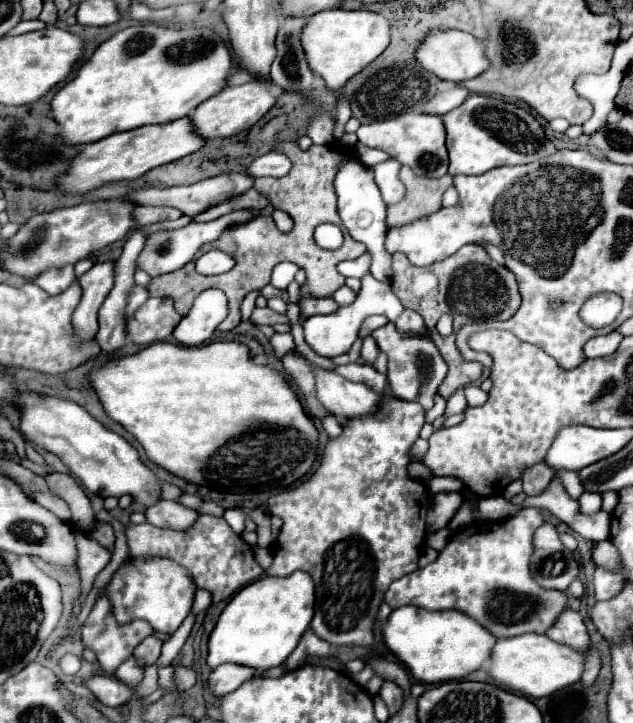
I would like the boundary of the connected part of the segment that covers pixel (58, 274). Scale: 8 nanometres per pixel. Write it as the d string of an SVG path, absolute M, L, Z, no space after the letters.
M67 265L63 269L51 269L51 271L41 273L39 277L35 277L31 281L35 285L43 287L43 291L47 291L49 295L59 295L59 293L63 293L63 289L67 289L67 285L71 285L75 281L73 265Z

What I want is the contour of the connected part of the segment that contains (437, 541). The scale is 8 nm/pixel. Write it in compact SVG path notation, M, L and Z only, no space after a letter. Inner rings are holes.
M449 529L433 531L433 533L429 533L429 537L427 537L427 545L433 547L433 549L437 549L437 551L441 551L441 549L447 545L447 541L449 541Z

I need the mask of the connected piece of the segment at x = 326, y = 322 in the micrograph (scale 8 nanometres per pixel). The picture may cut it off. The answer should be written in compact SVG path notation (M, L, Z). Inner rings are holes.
M365 275L361 279L361 291L355 297L355 301L351 305L339 307L335 313L331 315L315 315L305 319L303 323L303 331L305 331L305 341L323 357L337 357L341 353L345 353L351 343L357 339L359 327L361 323L369 317L369 315L385 315L389 321L397 321L397 317L403 313L403 305L401 301L391 293L391 287L387 283L375 281L371 275Z

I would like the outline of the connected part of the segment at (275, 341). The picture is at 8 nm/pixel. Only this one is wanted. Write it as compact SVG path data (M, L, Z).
M275 333L271 337L271 345L273 345L277 357L283 357L283 353L289 353L289 351L295 349L295 343L293 343L291 333Z

